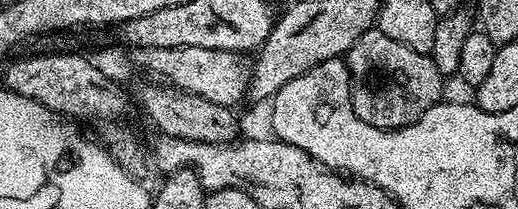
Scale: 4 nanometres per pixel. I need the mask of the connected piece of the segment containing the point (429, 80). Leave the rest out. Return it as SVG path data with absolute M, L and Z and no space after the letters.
M378 26L370 28L346 52L345 59L349 78L351 79L351 101L353 110L361 122L369 122L369 126L378 128L404 128L416 124L434 104L440 103L445 84L444 76L439 73L430 55L417 50L409 50L409 46L401 46L401 42L393 42L389 34L381 34Z

